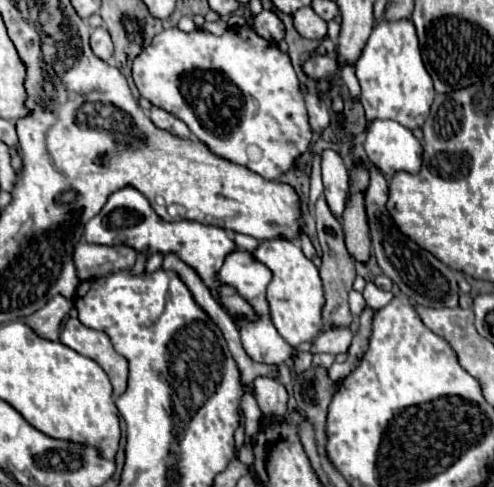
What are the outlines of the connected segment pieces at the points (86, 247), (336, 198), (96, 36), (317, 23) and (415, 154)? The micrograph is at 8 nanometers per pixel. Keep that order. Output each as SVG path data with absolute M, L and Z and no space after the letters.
M77 242L77 246L73 248L73 262L79 280L103 278L113 272L127 270L135 264L135 260L137 260L137 252L125 244L119 244L117 250L117 246Z
M325 150L321 156L321 172L325 184L325 200L335 218L341 220L345 212L345 202L349 202L349 172L335 150Z
M95 28L91 34L91 50L95 52L95 56L99 56L101 60L109 62L113 56L113 42L111 36L105 28Z
M301 8L293 14L295 28L299 30L301 36L311 38L311 40L321 40L327 36L327 22L315 14L313 8Z
M373 120L369 124L365 152L387 176L393 176L399 170L419 174L423 162L421 142L409 128L393 120Z

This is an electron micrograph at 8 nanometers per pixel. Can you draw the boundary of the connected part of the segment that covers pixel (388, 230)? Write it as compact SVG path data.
M369 162L369 190L365 190L365 212L369 222L371 248L373 254L377 256L381 270L413 302L419 302L429 308L455 308L459 302L459 286L453 270L445 266L441 260L437 260L431 252L423 250L409 236L401 234L401 230L397 230L397 224L393 222L387 210L387 198L389 198L389 184L381 174L381 170Z

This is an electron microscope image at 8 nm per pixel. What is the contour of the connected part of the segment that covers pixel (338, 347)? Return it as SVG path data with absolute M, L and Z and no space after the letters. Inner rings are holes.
M343 328L325 332L325 334L321 334L319 338L313 340L311 352L329 352L329 354L335 354L337 356L337 354L349 350L351 338L353 338L351 330L343 330Z

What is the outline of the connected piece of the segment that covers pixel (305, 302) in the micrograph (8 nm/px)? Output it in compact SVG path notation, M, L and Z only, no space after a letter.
M281 236L261 240L259 246L251 252L251 256L253 260L267 266L273 274L267 286L267 302L269 302L269 316L277 332L293 348L301 342L311 342L321 330L321 308L325 302L319 270L315 268L315 264L303 254L303 250L295 240Z

